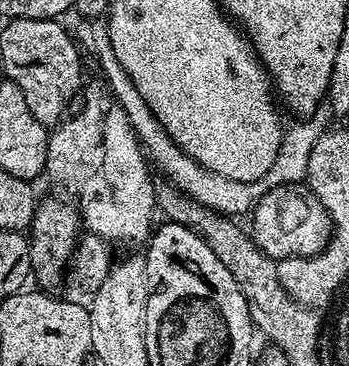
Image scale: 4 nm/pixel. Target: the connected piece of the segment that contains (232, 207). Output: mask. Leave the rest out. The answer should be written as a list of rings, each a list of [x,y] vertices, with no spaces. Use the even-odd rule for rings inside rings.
[[[93,23],[92,44],[96,47],[96,56],[100,59],[100,68],[104,71],[103,79],[117,102],[122,106],[130,126],[134,130],[136,139],[144,149],[145,157],[157,173],[161,172],[163,179],[171,184],[177,192],[193,200],[200,207],[210,212],[221,212],[229,218],[247,217],[256,203],[270,190],[283,184],[298,184],[307,181],[310,154],[314,154],[314,142],[318,142],[320,133],[330,124],[330,112],[327,107],[321,106],[310,116],[297,119],[297,124],[289,123],[284,130],[284,140],[280,144],[278,154],[274,158],[274,166],[262,178],[254,182],[234,182],[234,178],[226,178],[226,174],[214,174],[214,170],[201,168],[196,160],[187,156],[180,147],[171,140],[158,118],[146,106],[142,94],[138,94],[138,86],[130,82],[126,70],[118,62],[114,50],[110,46],[107,27],[103,23]],[[329,120],[329,121],[328,121]],[[157,168],[157,169],[156,169]]]

